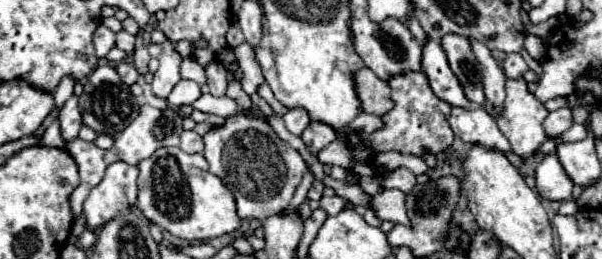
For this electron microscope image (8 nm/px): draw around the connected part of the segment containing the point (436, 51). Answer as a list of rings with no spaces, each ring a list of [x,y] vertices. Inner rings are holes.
[[[429,39],[429,43],[423,47],[421,67],[423,67],[423,71],[427,71],[431,89],[435,91],[435,95],[439,99],[449,103],[451,107],[465,107],[467,109],[467,107],[473,105],[467,99],[459,79],[451,71],[449,63],[447,63],[447,55],[445,55],[443,47],[437,41]]]

